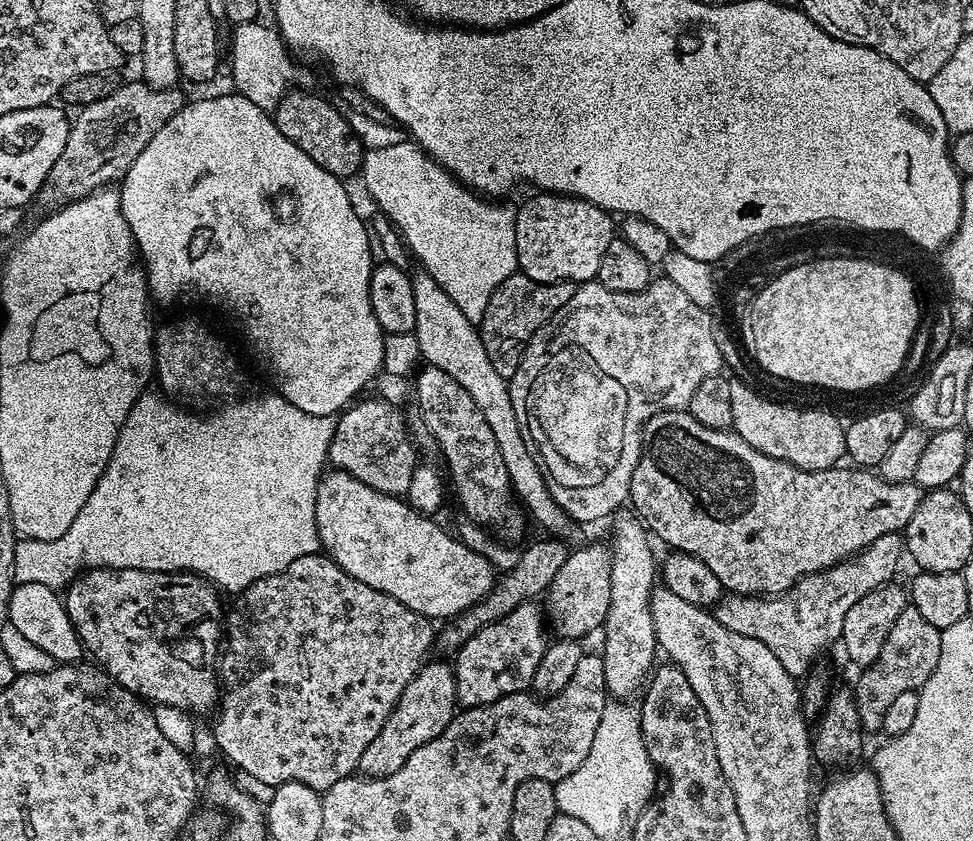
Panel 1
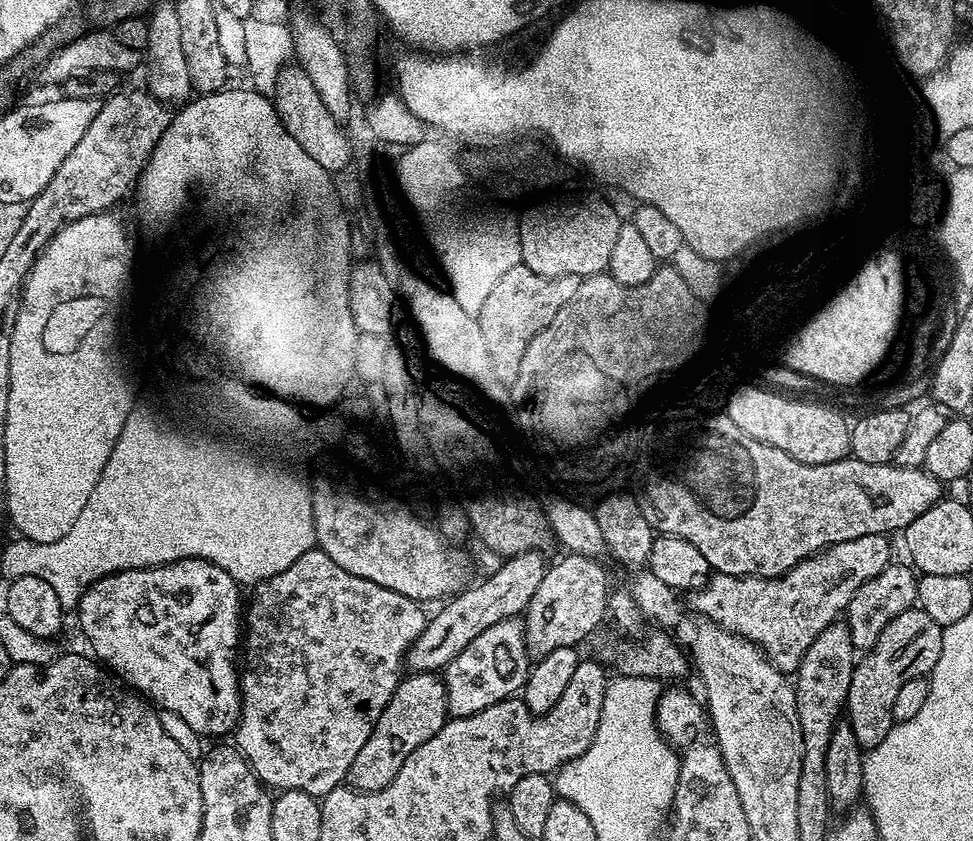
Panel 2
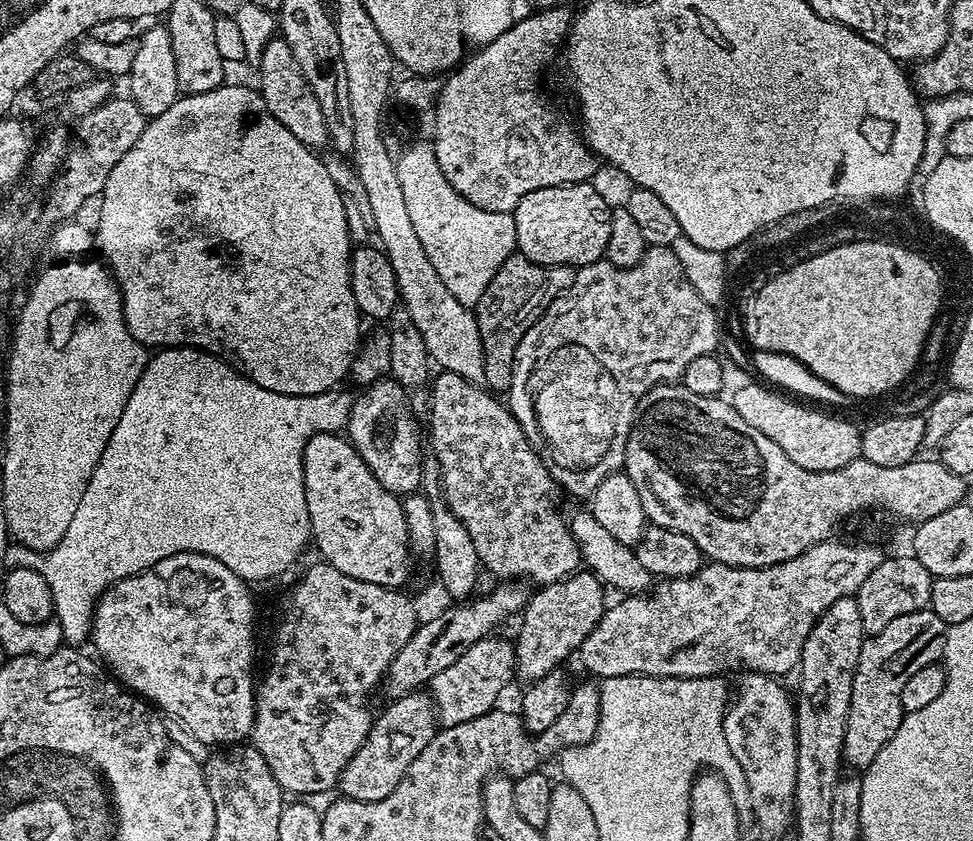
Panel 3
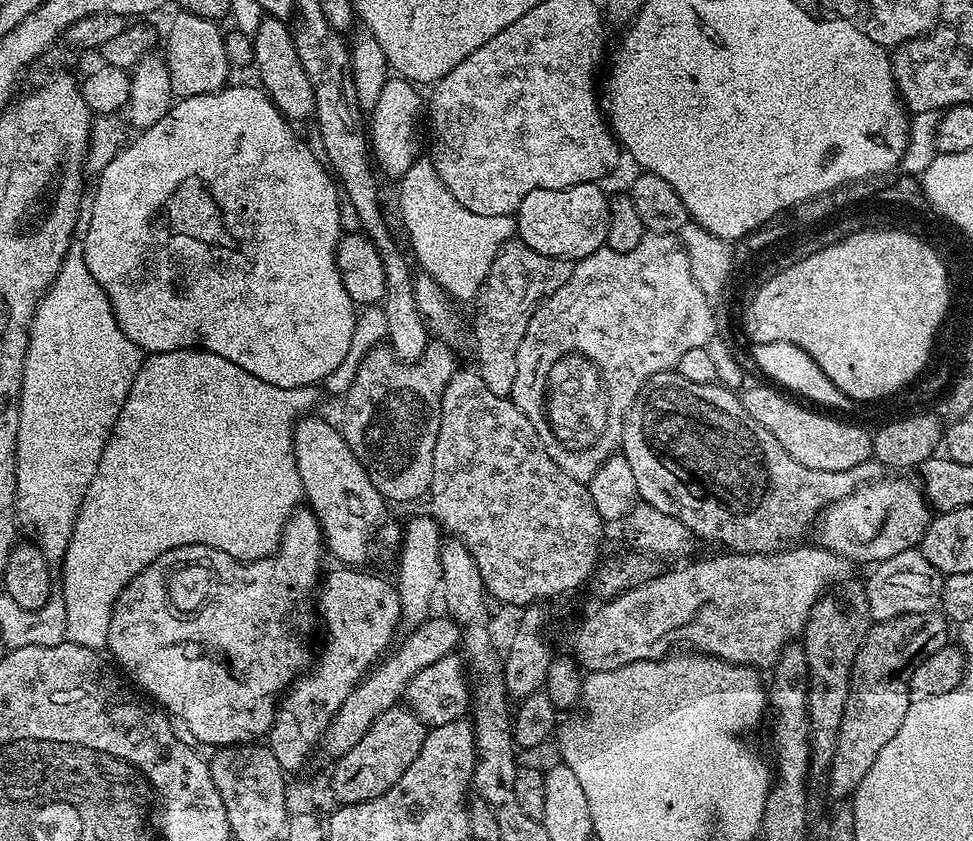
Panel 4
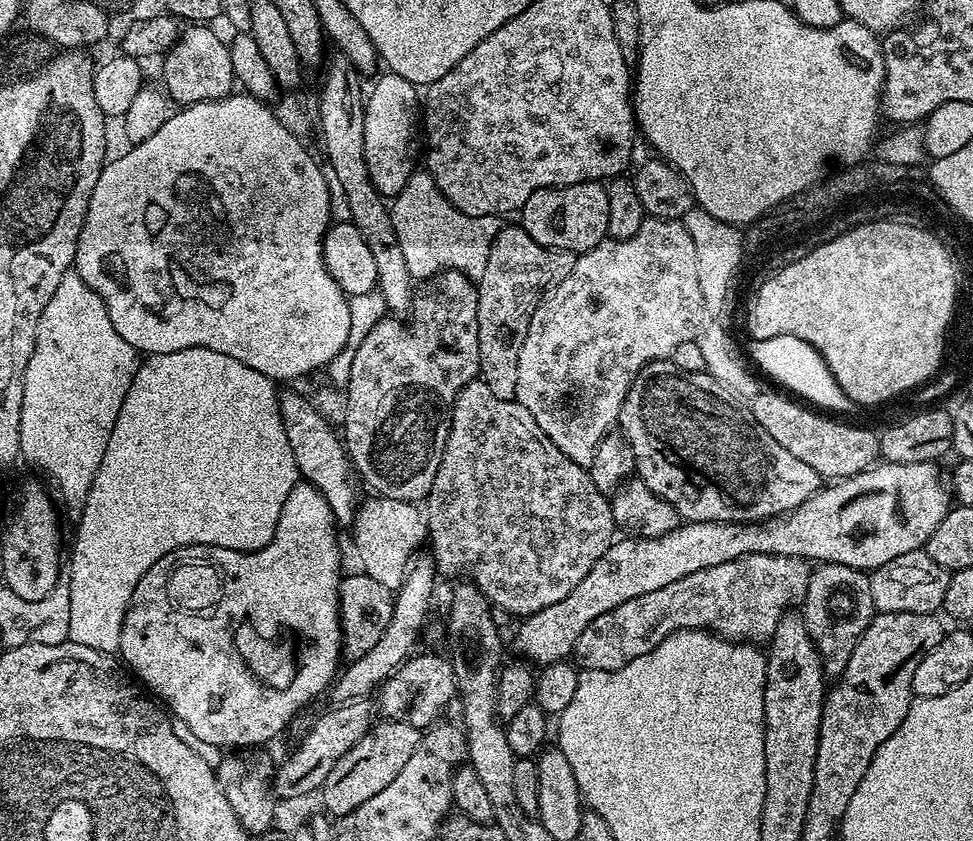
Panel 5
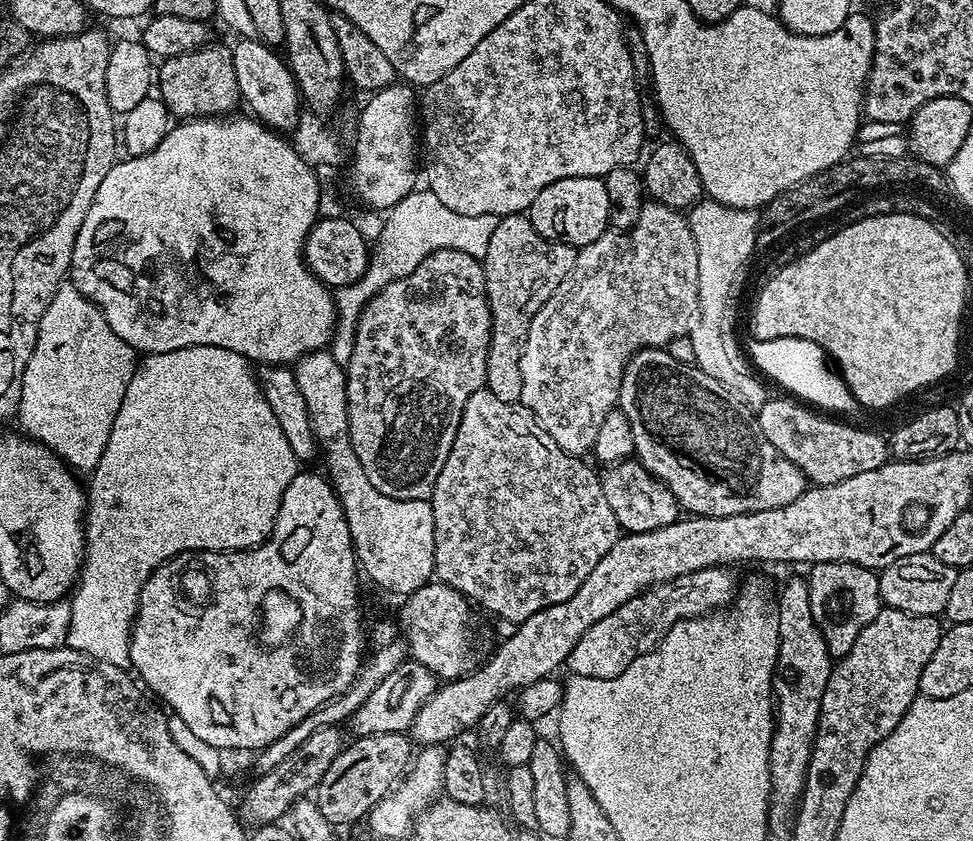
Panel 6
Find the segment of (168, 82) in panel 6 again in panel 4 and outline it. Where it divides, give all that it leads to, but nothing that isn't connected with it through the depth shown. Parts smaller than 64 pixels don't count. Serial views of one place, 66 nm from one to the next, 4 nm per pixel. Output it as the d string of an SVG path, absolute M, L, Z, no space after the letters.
M183 10L177 13L168 28L168 49L163 49L162 52L170 70L173 93L183 98L220 91L229 83L228 71L230 71L224 45L225 33L220 32L221 25L214 20L198 18L198 14L190 14Z

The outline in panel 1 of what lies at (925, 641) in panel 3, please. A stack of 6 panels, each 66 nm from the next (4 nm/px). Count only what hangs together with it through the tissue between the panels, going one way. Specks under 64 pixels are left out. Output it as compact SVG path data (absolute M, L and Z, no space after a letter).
M909 606L898 614L898 622L890 626L890 634L886 634L886 642L882 642L882 650L878 650L878 658L859 673L854 687L858 718L865 733L881 731L886 710L898 694L923 689L926 678L930 678L934 674L934 666L938 666L938 654L942 650L940 633L941 629L930 626L916 608Z

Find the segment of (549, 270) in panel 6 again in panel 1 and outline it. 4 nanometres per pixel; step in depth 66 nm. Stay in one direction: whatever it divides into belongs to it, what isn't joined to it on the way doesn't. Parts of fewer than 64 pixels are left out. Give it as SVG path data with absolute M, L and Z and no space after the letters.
M514 274L494 290L490 302L486 306L486 314L478 322L482 346L486 346L494 370L502 374L506 381L518 370L522 362L522 354L533 334L545 324L566 302L570 302L574 291L573 281L560 280L556 284L534 282L523 274Z

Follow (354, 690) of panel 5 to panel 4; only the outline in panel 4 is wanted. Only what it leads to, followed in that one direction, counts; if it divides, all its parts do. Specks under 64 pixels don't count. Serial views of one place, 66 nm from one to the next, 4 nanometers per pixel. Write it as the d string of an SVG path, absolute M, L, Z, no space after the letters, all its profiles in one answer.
M431 514L412 516L408 521L403 521L398 545L400 565L396 568L394 583L400 603L400 623L405 629L411 630L418 627L433 611L432 599L437 599L442 578L441 543L442 529Z

